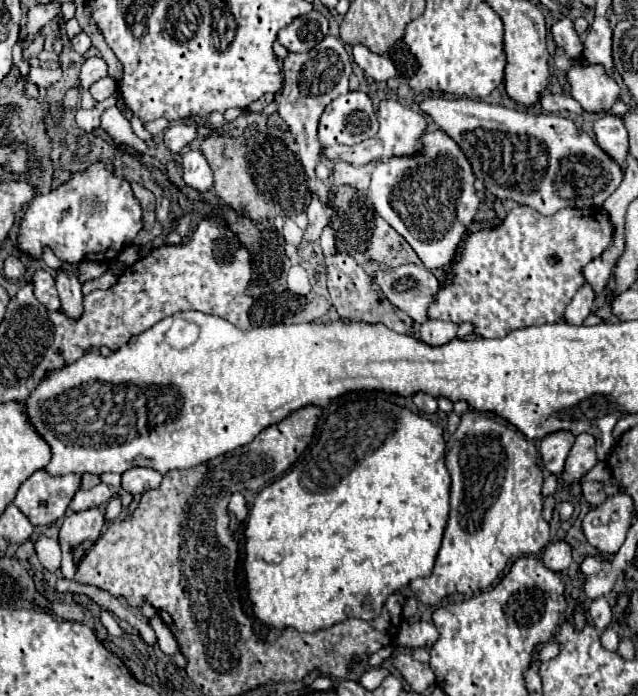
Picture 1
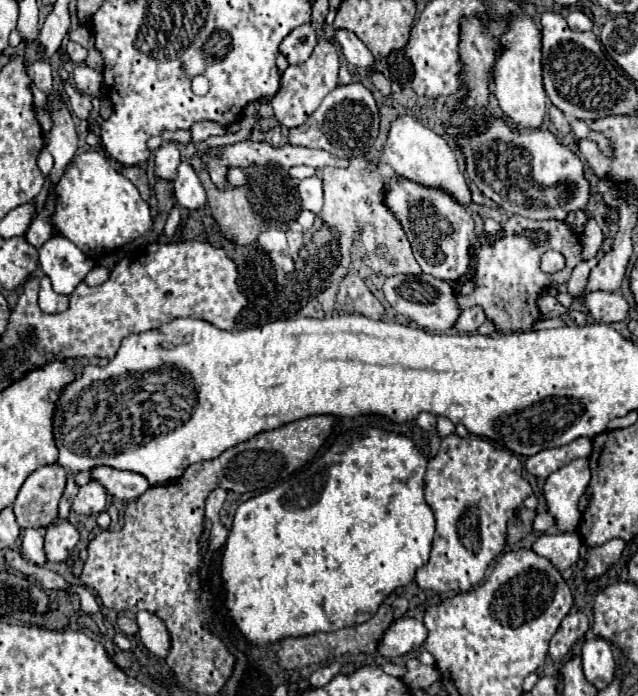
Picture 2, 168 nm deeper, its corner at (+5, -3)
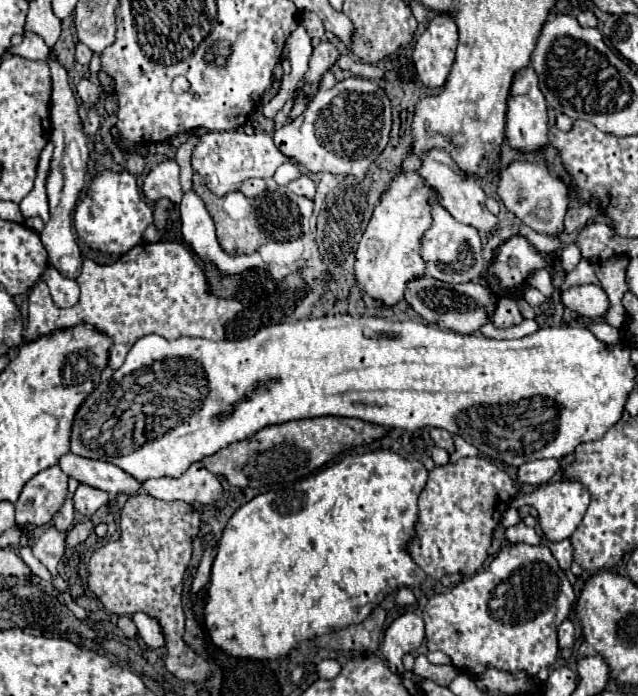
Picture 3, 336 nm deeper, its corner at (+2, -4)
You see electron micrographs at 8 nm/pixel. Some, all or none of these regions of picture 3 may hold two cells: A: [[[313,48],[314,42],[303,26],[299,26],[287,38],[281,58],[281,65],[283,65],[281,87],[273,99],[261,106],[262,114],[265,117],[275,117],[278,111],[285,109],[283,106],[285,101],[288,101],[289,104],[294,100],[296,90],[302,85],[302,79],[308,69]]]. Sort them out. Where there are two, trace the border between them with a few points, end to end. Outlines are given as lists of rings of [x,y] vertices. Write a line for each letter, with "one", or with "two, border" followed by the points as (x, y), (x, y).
A: one

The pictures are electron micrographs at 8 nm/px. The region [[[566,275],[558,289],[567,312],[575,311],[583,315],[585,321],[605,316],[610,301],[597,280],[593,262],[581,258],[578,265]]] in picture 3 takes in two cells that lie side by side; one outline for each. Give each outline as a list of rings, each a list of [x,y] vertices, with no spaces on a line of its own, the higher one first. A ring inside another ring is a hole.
[[[581,258],[578,265],[571,271],[566,272],[566,275],[567,276],[565,277],[562,285],[558,287],[561,292],[579,285],[599,284],[599,280],[597,280],[596,273],[593,268],[593,262],[588,261],[585,258]]]
[[[600,284],[571,287],[567,291],[562,291],[560,296],[567,312],[575,311],[583,315],[585,321],[605,316],[610,306],[609,297]]]

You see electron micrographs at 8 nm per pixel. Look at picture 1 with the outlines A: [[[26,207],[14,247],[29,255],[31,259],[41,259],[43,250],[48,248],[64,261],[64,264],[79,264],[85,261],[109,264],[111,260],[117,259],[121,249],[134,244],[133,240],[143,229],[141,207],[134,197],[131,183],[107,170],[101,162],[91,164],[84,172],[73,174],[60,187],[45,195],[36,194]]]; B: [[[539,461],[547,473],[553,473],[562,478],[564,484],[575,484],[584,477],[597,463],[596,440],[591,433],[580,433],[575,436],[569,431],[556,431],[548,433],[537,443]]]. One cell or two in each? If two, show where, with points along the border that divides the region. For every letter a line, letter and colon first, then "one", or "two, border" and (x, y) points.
A: one
B: two, border (575, 436), (564, 461), (562, 477)

